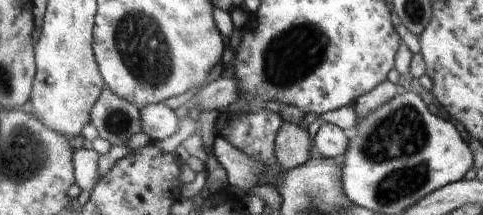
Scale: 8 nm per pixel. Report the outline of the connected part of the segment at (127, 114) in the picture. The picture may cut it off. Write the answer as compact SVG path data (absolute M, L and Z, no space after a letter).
M107 86L93 108L91 124L95 126L99 137L113 145L126 145L131 137L141 131L141 112L127 100L119 98Z

